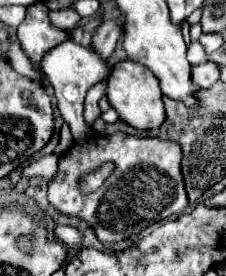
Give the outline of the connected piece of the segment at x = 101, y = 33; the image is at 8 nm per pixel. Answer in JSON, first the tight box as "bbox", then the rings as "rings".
{"bbox":[92,21,122,59],"rings":[[[104,21],[92,35],[92,51],[94,53],[100,53],[100,57],[108,59],[118,43],[118,39],[122,37],[122,27],[120,23],[110,23],[110,21]]]}

